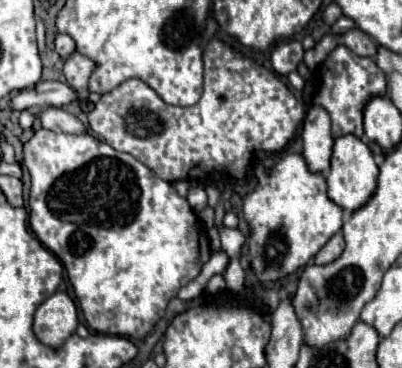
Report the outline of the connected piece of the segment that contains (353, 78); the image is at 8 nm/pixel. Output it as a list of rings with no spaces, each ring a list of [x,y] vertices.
[[[336,46],[320,68],[320,80],[322,80],[322,88],[318,90],[314,102],[328,110],[332,118],[332,136],[338,138],[342,134],[356,134],[362,138],[364,136],[362,108],[372,96],[384,94],[386,76],[380,72],[380,68],[374,64],[372,58],[356,56],[350,48]]]

